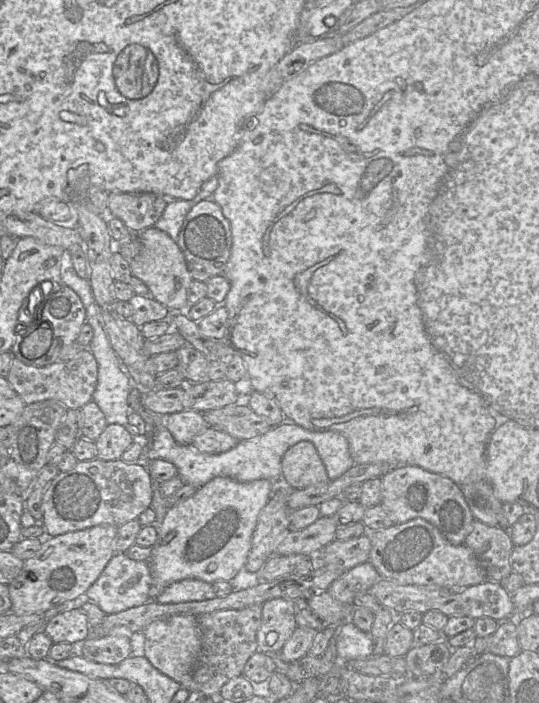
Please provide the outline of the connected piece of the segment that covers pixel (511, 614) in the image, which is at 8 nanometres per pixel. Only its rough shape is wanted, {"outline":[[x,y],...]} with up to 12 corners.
{"outline":[[498,582],[466,588],[400,585],[370,589],[397,617],[440,611],[448,617],[515,619]]}

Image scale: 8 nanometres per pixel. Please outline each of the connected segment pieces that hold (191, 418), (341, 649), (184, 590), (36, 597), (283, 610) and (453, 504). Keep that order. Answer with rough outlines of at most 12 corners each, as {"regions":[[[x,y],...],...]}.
{"regions":[[[183,410],[165,426],[181,445],[209,427],[202,413]],[[351,620],[336,628],[339,661],[373,654],[370,633]],[[184,579],[155,598],[160,604],[210,600],[212,584]],[[103,524],[43,538],[8,586],[10,612],[84,595],[114,556]],[[294,602],[261,605],[257,650],[279,654],[297,628]],[[415,465],[381,477],[394,524],[423,518],[453,545],[475,520],[459,485]]]}

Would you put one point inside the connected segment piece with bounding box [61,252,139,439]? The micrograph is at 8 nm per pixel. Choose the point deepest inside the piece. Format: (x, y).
(111, 393)

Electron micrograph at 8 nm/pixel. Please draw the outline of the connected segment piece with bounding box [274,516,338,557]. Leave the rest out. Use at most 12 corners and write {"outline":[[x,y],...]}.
{"outline":[[332,516],[289,530],[274,555],[317,556],[335,540]]}

